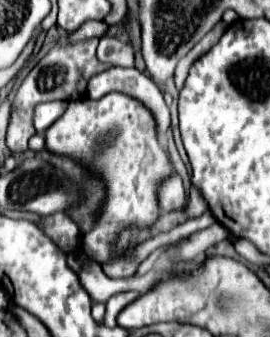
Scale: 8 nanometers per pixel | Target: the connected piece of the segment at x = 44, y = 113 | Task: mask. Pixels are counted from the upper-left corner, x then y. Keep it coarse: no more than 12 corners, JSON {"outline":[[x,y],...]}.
{"outline":[[66,101],[40,103],[34,113],[38,133],[44,133],[64,111]]}

